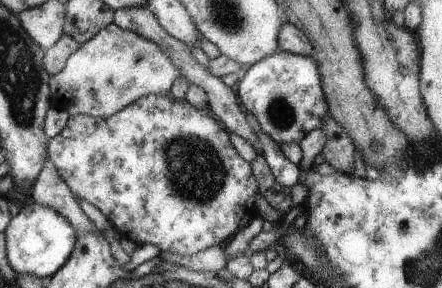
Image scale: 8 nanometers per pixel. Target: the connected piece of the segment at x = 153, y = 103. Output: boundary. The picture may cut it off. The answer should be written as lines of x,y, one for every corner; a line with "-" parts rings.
169,93
145,95
107,118
97,118
91,115
70,116
63,130
53,138
49,138
47,158
58,170
60,177
67,183
71,192
77,198
83,198
101,210
116,231
132,240
137,246
146,242
155,244
164,256
173,253
188,257
213,245
227,243
232,236
243,230
259,214
255,205
255,195
259,192
258,183
251,171
250,160
237,153
229,140
228,130
209,110
193,106
193,103
186,98
184,101
174,99

